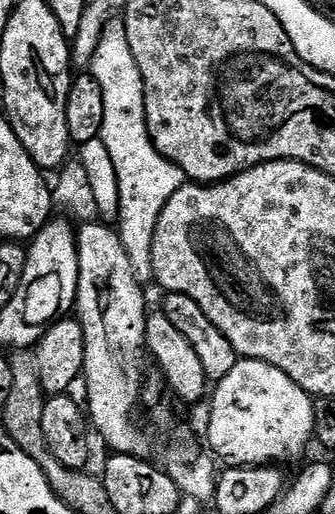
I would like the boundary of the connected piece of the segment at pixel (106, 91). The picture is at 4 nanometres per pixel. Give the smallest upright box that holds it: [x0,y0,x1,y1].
[89,18,185,280]

